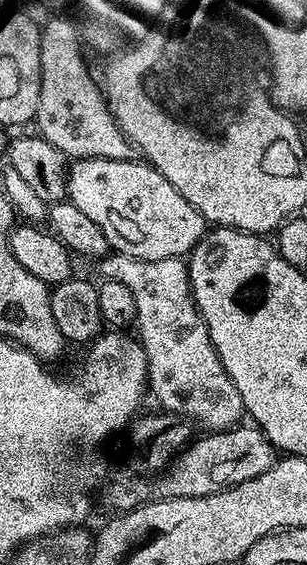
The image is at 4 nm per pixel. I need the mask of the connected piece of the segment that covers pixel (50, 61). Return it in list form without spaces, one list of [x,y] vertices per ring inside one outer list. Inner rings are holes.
[[[50,19],[41,24],[40,37],[40,101],[38,102],[37,134],[71,160],[76,159],[128,159],[132,144],[121,129],[118,120],[110,111],[103,88],[94,80],[86,59],[82,56],[82,43],[78,31],[70,19]]]

